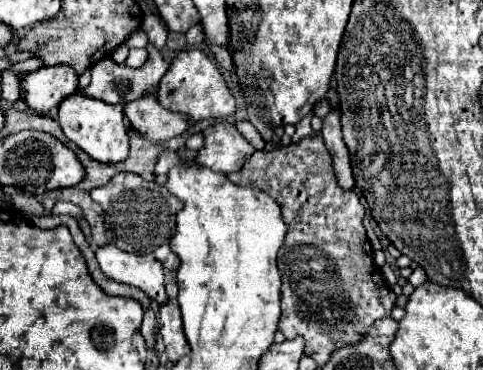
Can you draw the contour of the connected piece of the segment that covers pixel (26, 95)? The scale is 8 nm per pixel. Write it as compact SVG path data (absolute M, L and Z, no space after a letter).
M69 65L41 67L21 81L21 97L39 115L49 115L63 99L77 93L77 73Z

